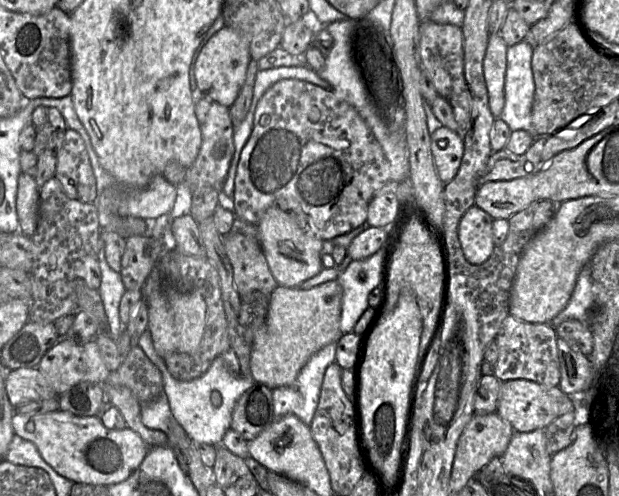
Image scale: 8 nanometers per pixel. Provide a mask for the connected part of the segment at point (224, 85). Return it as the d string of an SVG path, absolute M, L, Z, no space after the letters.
M229 27L217 31L203 46L195 63L195 79L203 97L230 108L243 86L250 61L249 44L242 34Z

